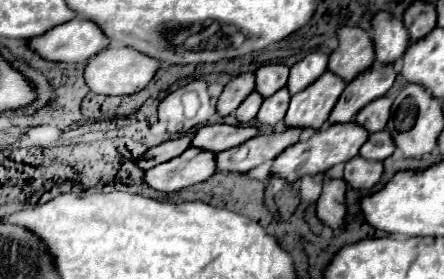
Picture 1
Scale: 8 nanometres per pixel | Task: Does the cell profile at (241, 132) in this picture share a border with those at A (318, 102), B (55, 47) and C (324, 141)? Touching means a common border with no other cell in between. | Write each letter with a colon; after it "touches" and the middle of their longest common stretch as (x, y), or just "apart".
A: apart
B: apart
C: apart

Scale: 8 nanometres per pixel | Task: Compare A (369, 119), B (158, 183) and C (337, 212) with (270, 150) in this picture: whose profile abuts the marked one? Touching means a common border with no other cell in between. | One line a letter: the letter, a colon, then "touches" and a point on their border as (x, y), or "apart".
A: apart
B: touches (215, 162)
C: apart

